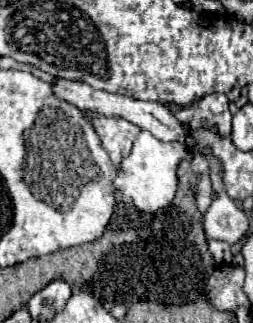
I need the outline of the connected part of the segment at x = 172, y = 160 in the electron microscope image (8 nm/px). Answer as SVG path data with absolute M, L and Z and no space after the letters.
M142 131L132 147L132 153L122 161L122 169L114 181L114 187L122 195L130 197L136 209L144 213L156 213L158 209L168 207L168 203L172 203L176 195L176 185L178 185L176 169L182 159L190 159L190 151L188 147L184 147L184 143L178 141L164 143L154 135L150 135L148 131Z

